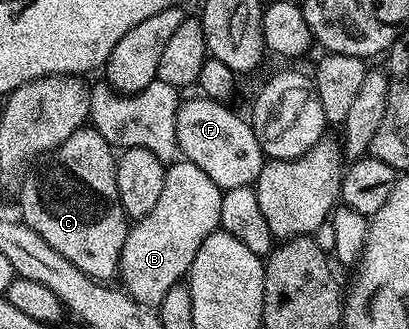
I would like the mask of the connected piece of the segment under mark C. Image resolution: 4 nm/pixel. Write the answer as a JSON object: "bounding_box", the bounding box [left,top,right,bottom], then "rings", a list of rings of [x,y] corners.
{"bounding_box":[20,128,128,280],"rings":[[[83,128],[72,132],[72,136],[53,151],[50,160],[50,166],[44,167],[39,174],[31,173],[20,187],[21,221],[48,240],[48,244],[52,244],[52,248],[56,248],[56,252],[60,252],[64,260],[70,260],[80,272],[93,279],[110,280],[113,274],[119,273],[128,229],[128,219],[120,204],[120,188],[116,188],[116,150],[100,132]]]}

